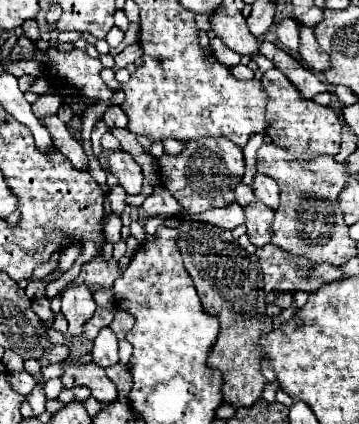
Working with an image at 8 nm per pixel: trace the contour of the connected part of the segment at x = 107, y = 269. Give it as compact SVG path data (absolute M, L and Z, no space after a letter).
M96 256L92 262L86 262L82 266L80 276L72 284L84 282L92 292L96 292L98 288L110 288L118 276L120 276L118 262L104 262L102 256Z

